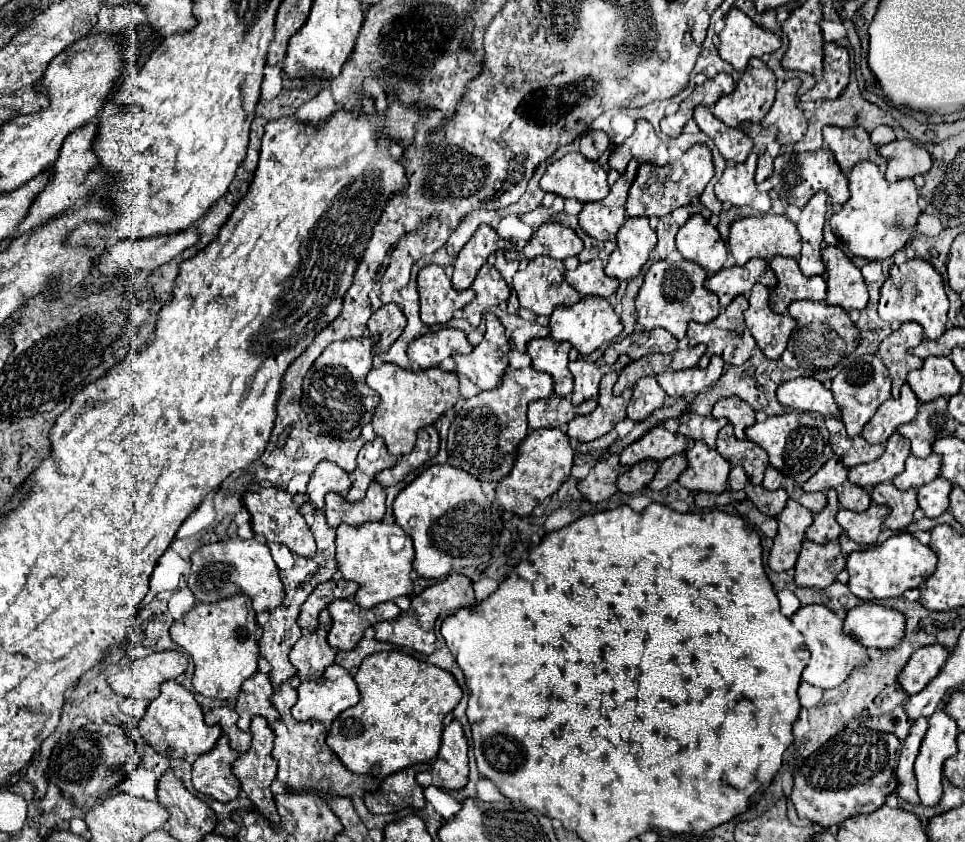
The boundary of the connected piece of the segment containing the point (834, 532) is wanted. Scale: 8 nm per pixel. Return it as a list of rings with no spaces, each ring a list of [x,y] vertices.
[[[827,490],[827,506],[825,510],[817,512],[813,516],[813,524],[805,530],[805,536],[817,544],[829,542],[829,540],[837,540],[839,534],[843,532],[843,528],[837,524],[835,514],[839,510],[839,502],[837,502],[837,492],[835,490]]]

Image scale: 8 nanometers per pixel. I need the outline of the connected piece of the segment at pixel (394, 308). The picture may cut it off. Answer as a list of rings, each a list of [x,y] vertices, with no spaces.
[[[385,304],[381,306],[377,312],[373,312],[373,316],[369,318],[369,332],[371,336],[379,338],[373,354],[383,354],[391,348],[391,344],[395,342],[395,338],[401,336],[403,328],[405,328],[405,314],[401,312],[401,308],[397,304]]]

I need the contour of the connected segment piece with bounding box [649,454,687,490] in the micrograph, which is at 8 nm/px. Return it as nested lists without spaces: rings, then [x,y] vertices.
[[[673,454],[667,460],[663,460],[659,464],[659,468],[653,478],[653,482],[649,484],[651,490],[663,490],[667,488],[671,482],[675,482],[679,478],[679,474],[687,468],[687,456],[685,454]]]

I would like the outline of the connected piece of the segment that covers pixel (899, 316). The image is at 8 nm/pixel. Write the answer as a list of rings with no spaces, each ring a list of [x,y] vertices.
[[[913,258],[901,266],[891,268],[891,274],[881,288],[881,300],[879,300],[879,316],[885,322],[889,324],[917,322],[923,326],[925,338],[935,340],[945,330],[947,310],[949,310],[949,300],[945,296],[943,278],[929,262],[921,258]]]

